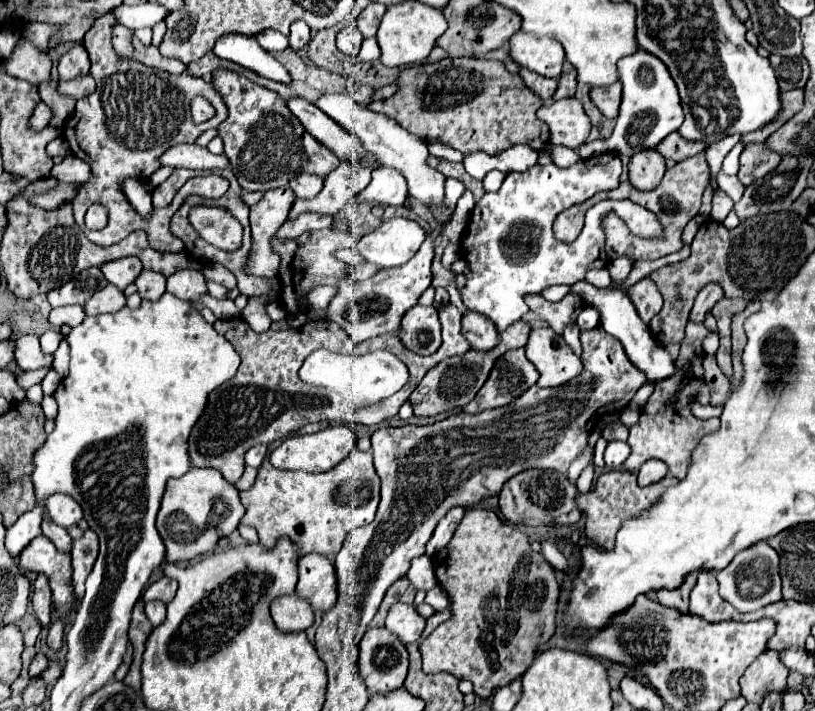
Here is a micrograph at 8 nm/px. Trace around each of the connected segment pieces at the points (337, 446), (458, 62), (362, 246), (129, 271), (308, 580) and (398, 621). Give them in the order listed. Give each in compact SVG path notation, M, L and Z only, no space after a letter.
M334 424L328 426L316 434L304 434L304 436L290 436L280 446L276 446L270 452L270 464L280 470L302 470L302 472L326 472L334 468L338 462L342 462L346 456L352 454L356 448L356 438L346 424Z
M444 58L444 60L436 62L436 64L416 64L416 66L408 66L408 68L404 68L404 70L400 72L400 78L398 78L396 86L398 86L398 90L396 90L396 94L394 94L394 96L390 96L390 98L386 98L386 100L370 102L370 104L368 104L368 110L374 110L374 112L380 112L380 114L386 114L386 116L394 118L394 120L396 120L402 128L406 128L406 130L408 130L408 132L412 132L414 136L422 138L424 142L434 142L434 140L438 140L438 142L442 142L442 144L452 146L454 150L460 150L462 154L486 152L486 154L490 154L490 156L500 154L500 152L504 152L506 148L516 146L516 144L526 144L526 146L530 146L530 148L534 148L534 150L544 150L544 146L546 146L546 140L548 140L548 126L546 126L546 124L544 124L538 116L536 116L536 110L542 106L540 98L538 98L538 96L534 96L534 94L532 94L532 92L524 86L524 82L522 82L522 78L520 78L518 74L510 74L510 72L504 68L504 64L502 64L502 62L498 62L498 60L478 60L478 58Z
M396 216L392 220L382 222L374 232L366 234L356 244L356 250L372 264L382 268L402 266L416 252L418 246L426 240L426 230L410 218Z
M128 256L128 258L118 258L118 260L112 260L112 262L106 262L100 268L102 268L102 272L104 272L104 276L110 284L124 290L142 272L142 262L134 256Z
M306 554L302 556L300 564L298 564L298 586L296 586L296 594L300 598L304 598L306 602L310 602L310 606L314 610L330 610L330 606L334 606L336 602L336 572L334 572L334 564L330 562L330 558L322 556L322 554Z
M396 602L386 618L386 628L396 634L402 644L412 644L420 638L422 630L426 626L426 620L416 612L416 608L412 604L402 604Z

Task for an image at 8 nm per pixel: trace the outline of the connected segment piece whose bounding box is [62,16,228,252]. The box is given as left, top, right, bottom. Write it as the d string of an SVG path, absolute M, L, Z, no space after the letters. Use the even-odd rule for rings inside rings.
M100 16L92 28L84 36L84 48L90 54L92 68L90 74L96 80L96 92L78 100L74 114L64 124L64 138L68 140L72 154L84 158L94 178L86 182L82 190L78 190L72 200L74 220L82 228L88 240L100 246L110 246L126 238L126 234L134 230L144 230L148 234L150 246L160 252L184 252L184 242L170 234L170 218L180 208L186 196L196 194L202 197L220 198L228 190L228 180L216 174L190 178L174 196L174 200L160 210L152 210L150 218L142 218L120 192L120 180L126 176L140 178L142 168L142 152L164 152L166 142L172 140L196 140L202 132L216 128L226 118L226 106L222 98L216 94L212 84L206 84L202 78L196 78L188 72L170 74L160 68L144 66L136 60L118 58L110 44L110 30L116 24L114 16ZM196 96L204 96L216 110L216 116L208 122L194 124L190 102ZM172 102L172 106L168 106ZM90 204L102 204L108 210L108 224L102 230L90 230L84 224L84 214Z

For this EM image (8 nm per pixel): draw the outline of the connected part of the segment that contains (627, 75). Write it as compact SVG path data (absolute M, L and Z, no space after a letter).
M638 46L634 54L618 60L618 76L624 86L624 92L614 132L606 140L594 140L582 144L578 150L582 158L592 158L594 154L604 152L612 152L616 156L632 156L632 152L636 152L636 146L654 148L662 138L676 132L684 122L678 88L674 86L674 80L670 78L666 64L654 58L654 54L648 54L646 50L642 50L642 46Z

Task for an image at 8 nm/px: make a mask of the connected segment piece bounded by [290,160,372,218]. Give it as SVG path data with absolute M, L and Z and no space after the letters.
M342 162L324 182L324 188L312 200L298 198L290 210L290 216L298 216L300 212L314 210L320 214L336 214L344 204L348 204L358 192L362 192L370 182L370 166L362 166L362 162Z

